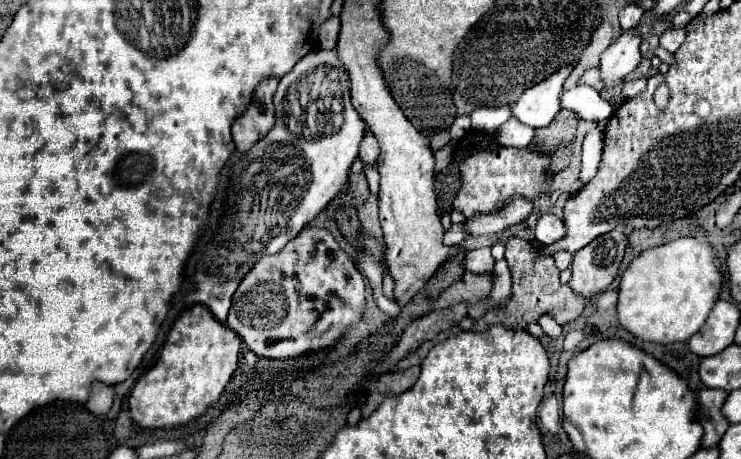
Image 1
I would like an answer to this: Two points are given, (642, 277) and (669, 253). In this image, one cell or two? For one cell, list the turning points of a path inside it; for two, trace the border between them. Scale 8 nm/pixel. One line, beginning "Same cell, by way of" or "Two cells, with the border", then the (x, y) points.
Same cell, by way of (659, 270)

